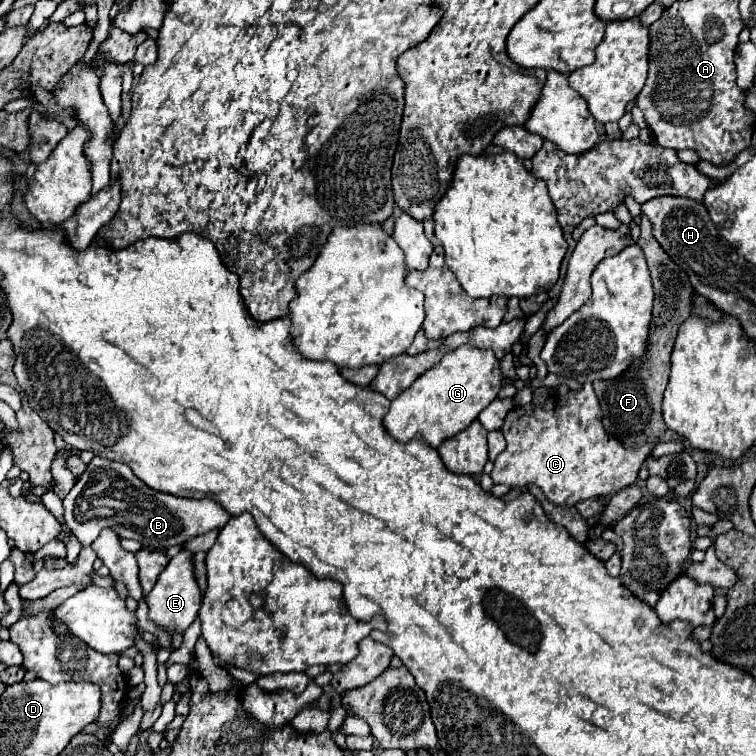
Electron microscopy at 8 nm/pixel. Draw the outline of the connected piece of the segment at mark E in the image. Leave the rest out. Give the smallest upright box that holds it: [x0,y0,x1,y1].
[146,550,202,634]

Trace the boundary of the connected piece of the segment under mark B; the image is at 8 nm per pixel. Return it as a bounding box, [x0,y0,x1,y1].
[64,456,230,552]

